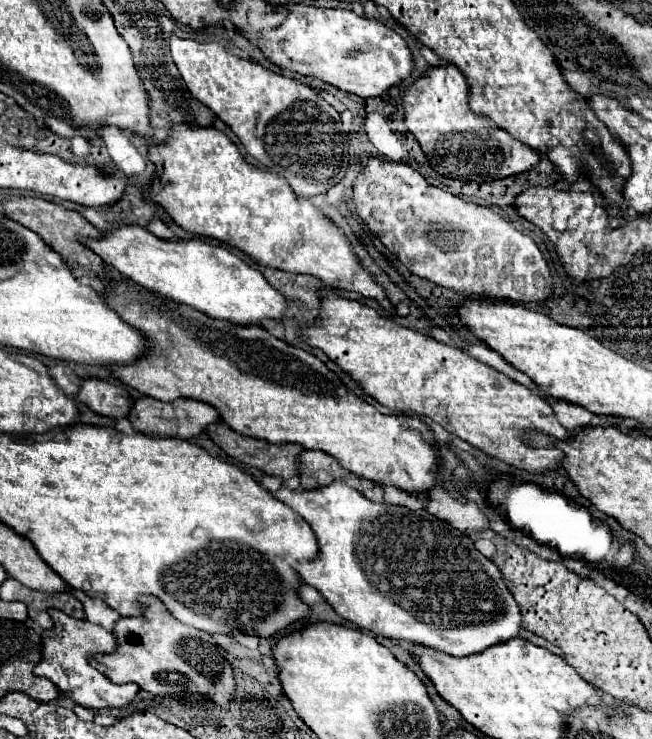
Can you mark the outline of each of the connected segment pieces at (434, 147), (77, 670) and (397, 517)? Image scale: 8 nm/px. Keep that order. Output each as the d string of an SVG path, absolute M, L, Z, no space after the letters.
M454 65L430 67L418 81L406 87L402 107L408 131L420 143L432 169L442 177L482 183L524 173L540 161L538 153L528 145L512 139L498 127L490 127L490 119L470 111L466 79Z
M48 609L54 627L42 633L42 661L34 667L36 677L46 677L52 681L68 699L72 699L76 705L88 707L88 709L106 709L106 707L126 707L136 693L140 691L134 683L116 685L106 675L100 675L98 669L94 669L88 663L90 655L96 653L110 653L110 649L116 647L114 633L106 631L100 625L94 625L86 619L74 619L62 611Z
M344 481L306 491L290 491L282 487L274 497L300 513L318 541L316 559L292 563L292 567L304 583L318 589L334 611L350 623L388 639L422 643L454 657L480 653L494 643L508 641L520 633L522 615L508 585L502 581L498 567L474 549L470 537L450 523L430 515L426 509L410 511L398 505L368 501Z

